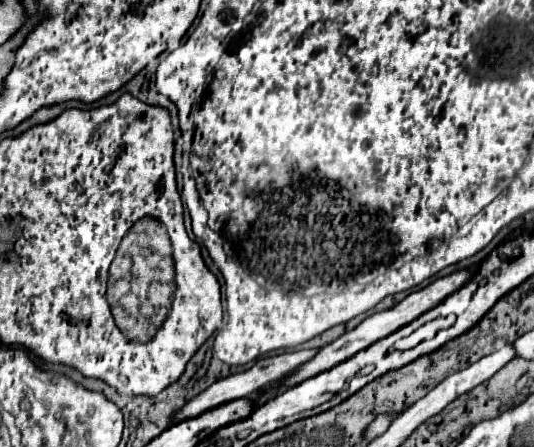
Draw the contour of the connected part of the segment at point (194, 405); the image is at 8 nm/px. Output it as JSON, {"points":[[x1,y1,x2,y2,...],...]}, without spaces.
{"points":[[303,349,303,351,289,351,289,353,283,353,283,355,259,359,249,371,229,375,229,377,213,383,213,385,211,385,207,391,203,391,201,395,193,397,193,399,175,415,175,423,183,421,183,419,189,419,189,417,197,417,197,415,205,413,207,409,213,409,213,407,217,407,217,405,223,405,223,403,233,401,233,399,239,399,239,397,255,397,263,387,267,387,269,383,273,383,273,381,277,381,277,379,283,379,285,375,289,375,291,371,295,371,297,367,301,367,303,363,311,361,317,353,319,353,319,349]]}

